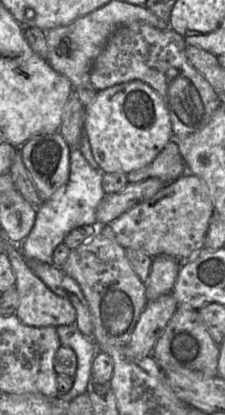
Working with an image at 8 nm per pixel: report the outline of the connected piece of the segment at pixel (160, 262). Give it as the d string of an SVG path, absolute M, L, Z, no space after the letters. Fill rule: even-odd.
M170 255L153 258L149 278L145 284L147 301L172 293L183 262Z

